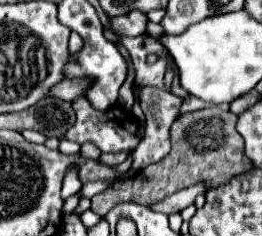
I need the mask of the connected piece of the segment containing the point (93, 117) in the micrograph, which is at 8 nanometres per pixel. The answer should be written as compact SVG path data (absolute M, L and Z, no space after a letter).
M73 99L73 107L75 107L75 125L67 131L67 135L63 135L63 139L69 139L69 141L77 141L79 145L87 143L87 141L93 141L103 153L119 153L119 151L125 151L125 153L131 153L137 143L141 141L141 127L139 127L139 121L135 119L133 113L127 113L125 109L121 109L119 105L113 105L109 107L107 111L95 111L89 103L89 99Z

